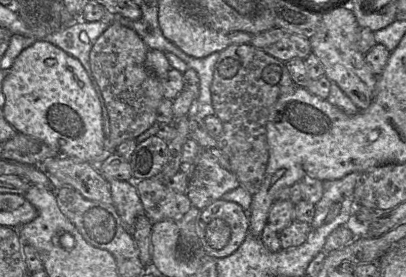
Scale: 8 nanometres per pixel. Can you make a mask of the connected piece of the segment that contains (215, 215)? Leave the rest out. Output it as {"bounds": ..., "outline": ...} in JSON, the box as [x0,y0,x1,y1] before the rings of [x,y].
{"bounds":[197,199,249,259],"outline":[[[219,199],[204,208],[197,223],[203,253],[216,259],[236,251],[249,233],[249,214],[236,202]]]}

